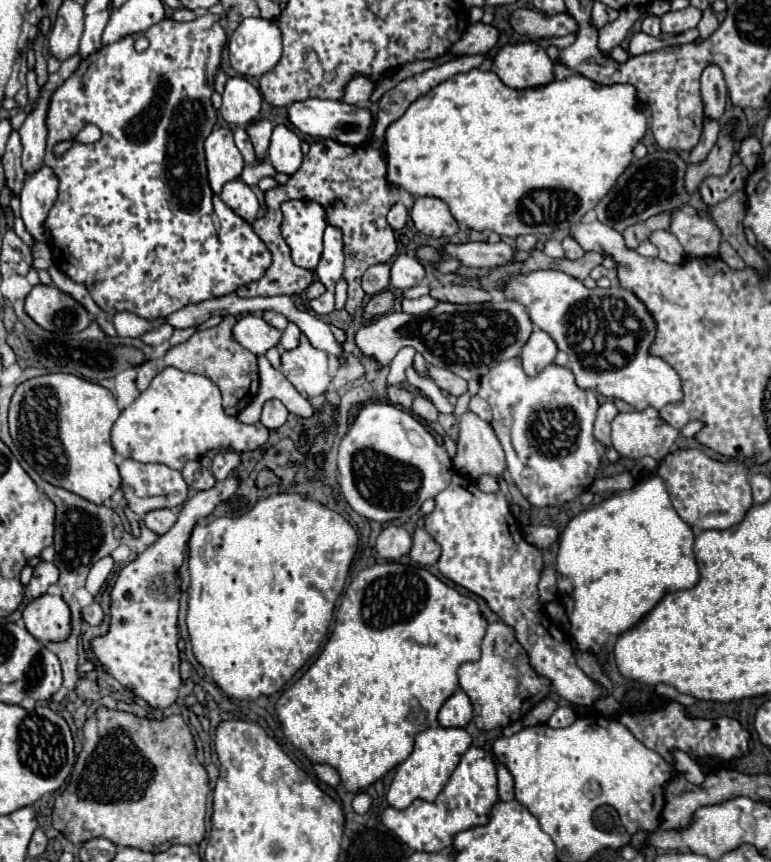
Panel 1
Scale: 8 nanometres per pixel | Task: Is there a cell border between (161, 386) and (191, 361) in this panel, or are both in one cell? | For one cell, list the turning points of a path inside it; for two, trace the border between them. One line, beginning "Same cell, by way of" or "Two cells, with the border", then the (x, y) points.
Two cells, with the border (140, 391), (145, 391), (153, 381), (153, 378), (161, 370), (168, 367), (205, 376), (205, 378), (212, 380), (219, 387), (219, 390)

